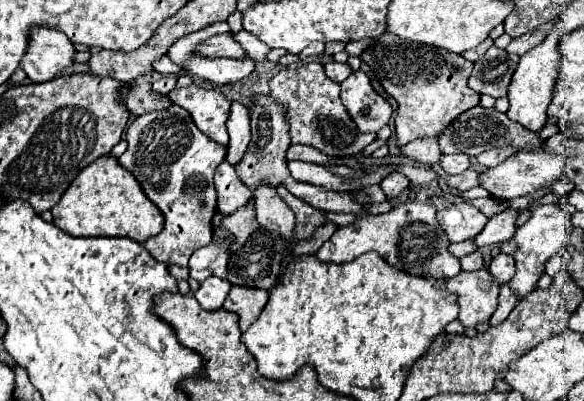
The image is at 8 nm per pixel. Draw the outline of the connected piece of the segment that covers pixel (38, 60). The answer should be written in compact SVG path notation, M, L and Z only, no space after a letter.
M47 27L31 29L31 41L19 67L31 81L43 83L73 65L73 53L73 43L65 37L65 33Z

